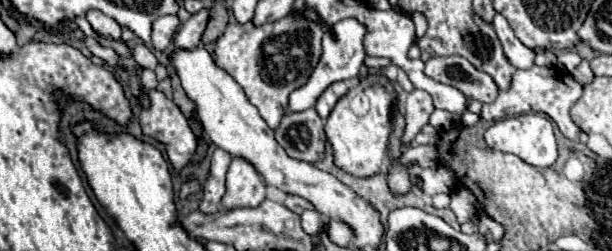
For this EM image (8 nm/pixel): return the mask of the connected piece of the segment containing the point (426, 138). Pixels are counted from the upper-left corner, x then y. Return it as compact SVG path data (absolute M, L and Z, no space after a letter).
M426 124L426 126L418 132L418 136L414 138L414 142L416 142L416 144L436 144L436 142L438 142L438 136L440 136L440 134L438 134L430 124Z

